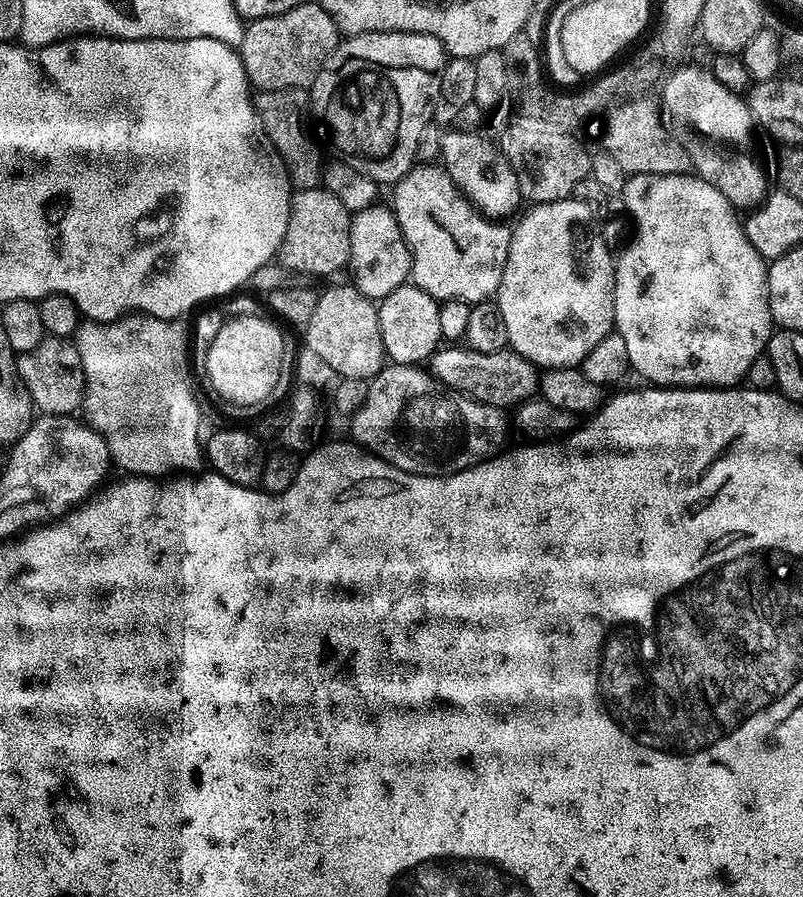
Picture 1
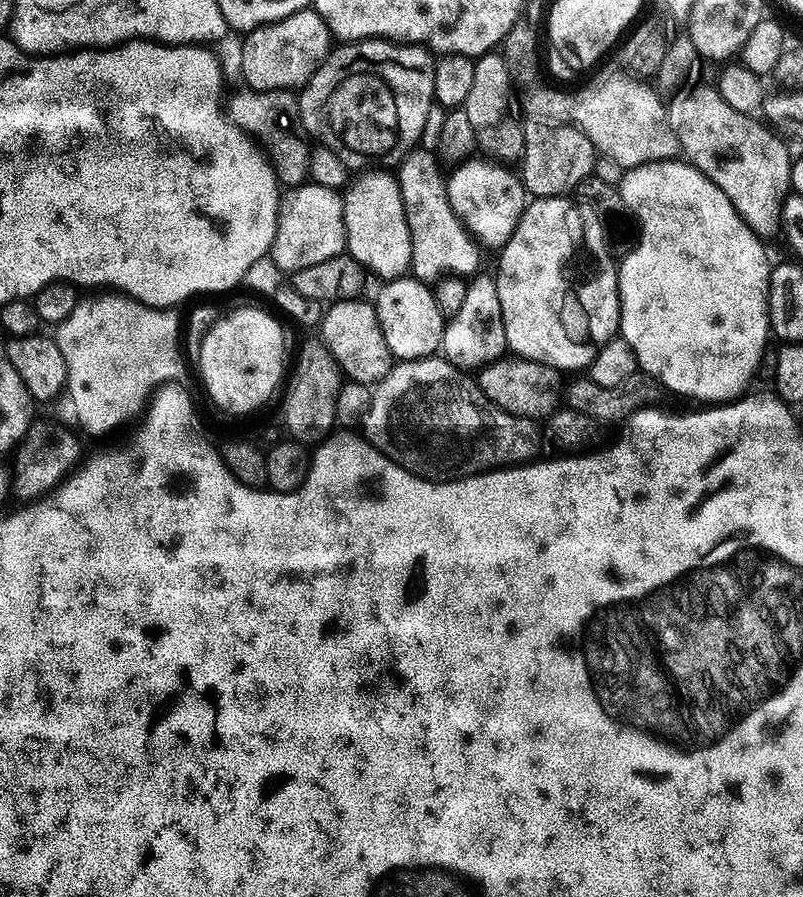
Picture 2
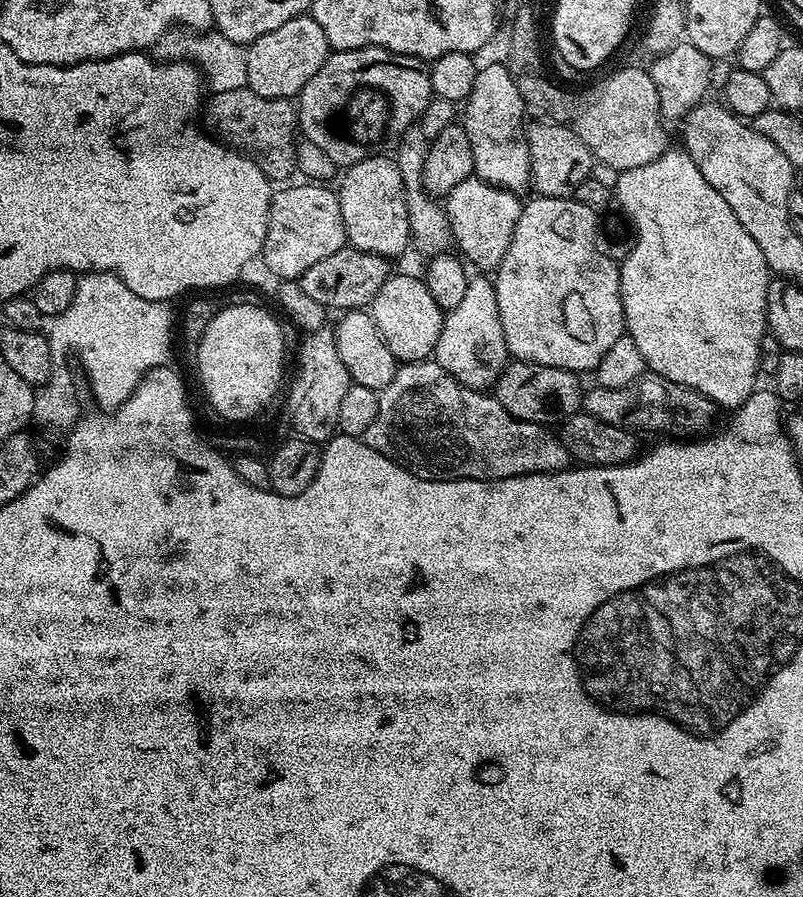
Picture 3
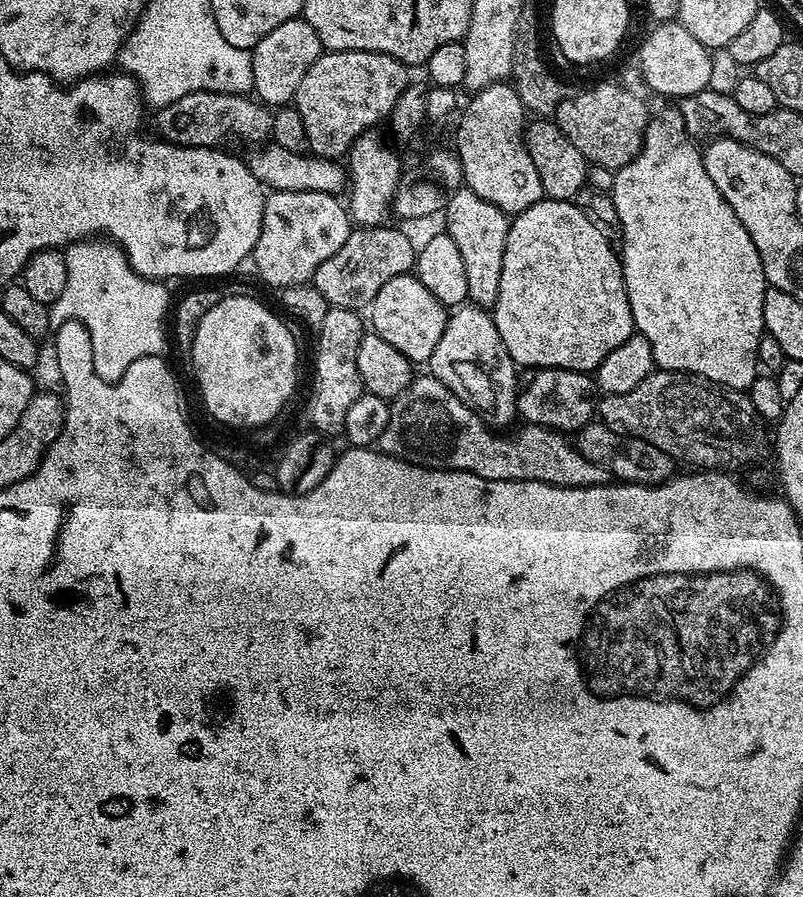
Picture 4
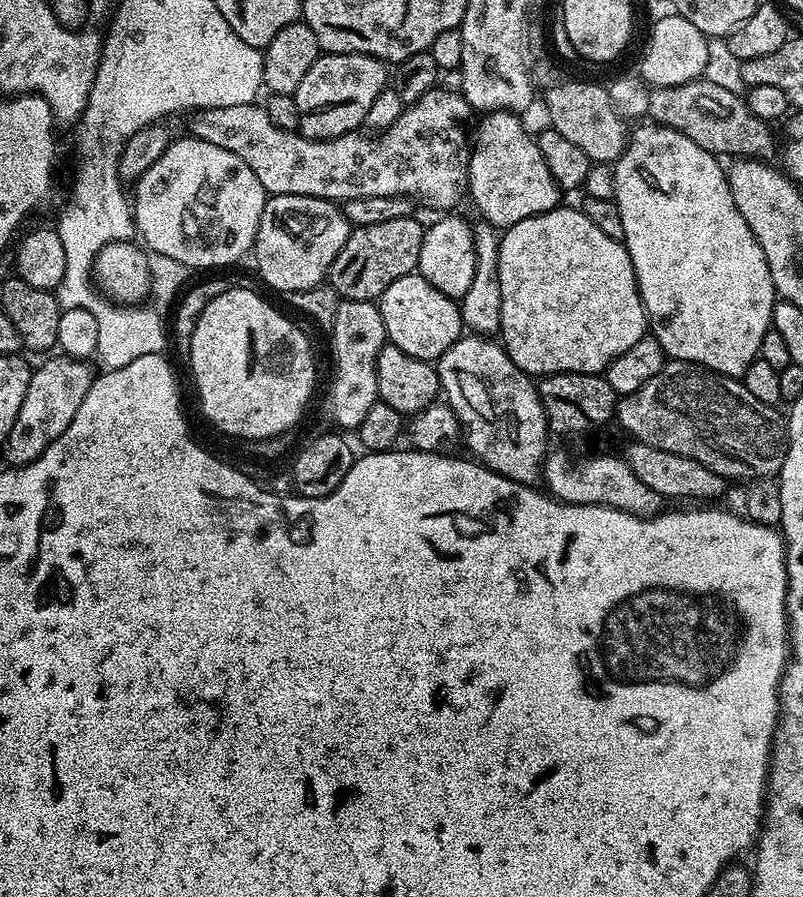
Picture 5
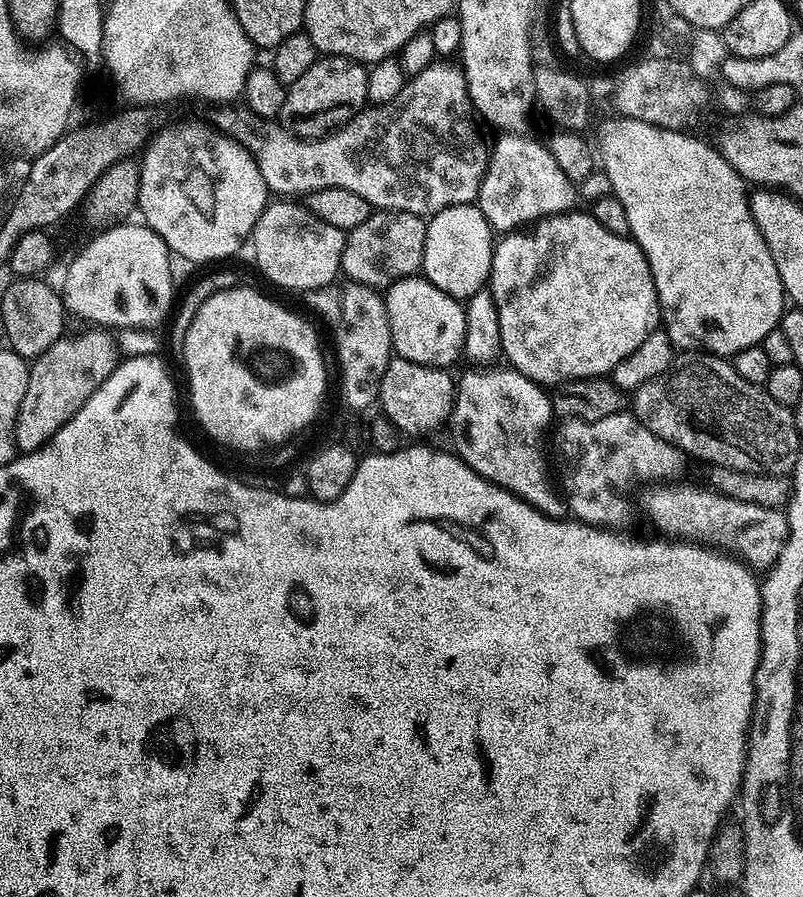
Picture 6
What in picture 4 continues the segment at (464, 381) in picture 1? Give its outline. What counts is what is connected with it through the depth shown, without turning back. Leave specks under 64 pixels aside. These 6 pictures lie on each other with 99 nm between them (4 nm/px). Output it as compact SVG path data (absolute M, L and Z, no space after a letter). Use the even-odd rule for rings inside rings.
M561 368L525 371L518 384L516 411L521 421L540 424L543 428L555 428L561 434L575 434L597 415L596 381L589 373Z

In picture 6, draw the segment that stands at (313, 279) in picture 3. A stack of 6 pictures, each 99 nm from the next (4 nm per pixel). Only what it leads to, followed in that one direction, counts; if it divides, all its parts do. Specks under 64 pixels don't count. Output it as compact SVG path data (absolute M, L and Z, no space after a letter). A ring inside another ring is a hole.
M373 211L362 226L344 237L340 271L351 283L387 290L394 282L415 276L423 269L428 220L409 212Z

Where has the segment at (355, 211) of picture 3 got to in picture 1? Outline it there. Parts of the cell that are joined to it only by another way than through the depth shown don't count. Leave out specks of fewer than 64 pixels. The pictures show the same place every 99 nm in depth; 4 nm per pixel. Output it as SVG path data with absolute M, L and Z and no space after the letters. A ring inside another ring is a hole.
M378 204L355 213L351 224L351 258L349 260L352 283L373 302L388 297L394 289L407 283L411 277L412 255L391 209Z

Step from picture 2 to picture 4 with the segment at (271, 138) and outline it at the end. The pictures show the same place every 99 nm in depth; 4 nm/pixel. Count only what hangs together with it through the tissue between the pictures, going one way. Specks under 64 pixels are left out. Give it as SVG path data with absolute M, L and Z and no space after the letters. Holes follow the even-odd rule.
M195 92L186 94L186 98L178 98L178 102L166 105L165 108L155 109L150 124L156 127L155 135L165 140L167 144L177 144L187 148L219 148L232 146L228 144L252 144L248 146L260 146L272 135L272 112L259 100L245 94L222 94L221 92Z

